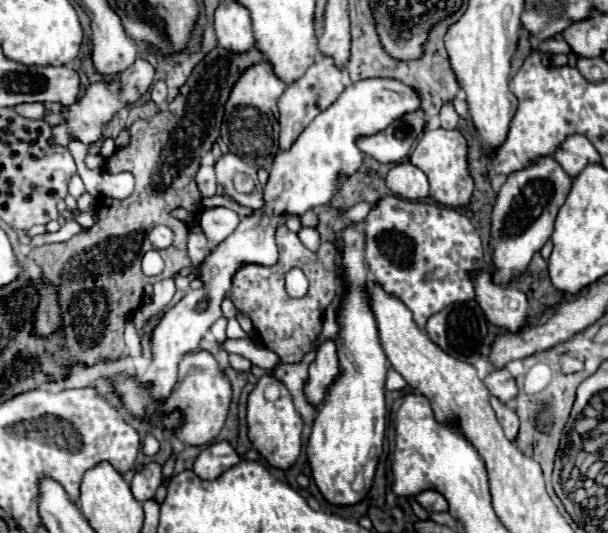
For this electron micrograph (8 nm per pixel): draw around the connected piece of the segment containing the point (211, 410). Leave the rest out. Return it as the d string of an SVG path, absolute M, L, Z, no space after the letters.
M198 350L192 354L186 354L180 362L180 374L178 382L172 388L164 410L178 408L184 414L184 426L178 428L174 434L184 444L206 444L214 440L228 416L228 406L232 400L232 384L230 378L220 370L216 358L208 350Z

